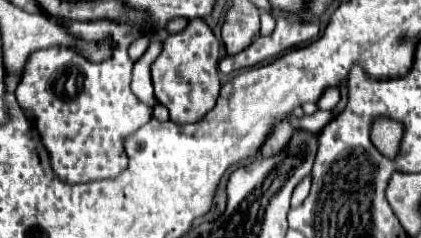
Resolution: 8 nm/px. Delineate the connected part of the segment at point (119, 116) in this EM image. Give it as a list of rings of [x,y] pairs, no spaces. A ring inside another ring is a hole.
[[[64,22],[66,30],[84,42],[112,42],[112,56],[102,62],[90,62],[84,56],[76,54],[72,48],[54,46],[32,52],[26,60],[26,68],[22,80],[16,88],[16,100],[20,108],[30,118],[30,124],[38,130],[40,142],[48,152],[50,168],[54,174],[66,184],[82,184],[92,180],[116,178],[128,168],[128,156],[124,148],[124,140],[132,136],[140,126],[144,126],[152,118],[152,108],[146,108],[130,90],[132,82],[132,60],[128,56],[128,46],[142,36],[142,30],[128,24],[112,24],[112,22]],[[68,102],[78,102],[78,130],[76,130],[76,108],[68,108]]]

